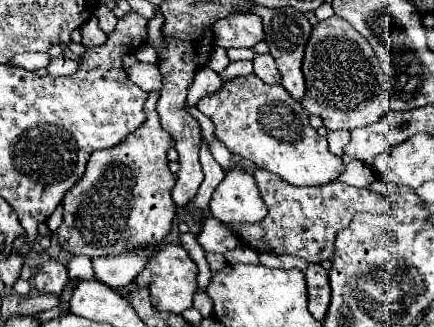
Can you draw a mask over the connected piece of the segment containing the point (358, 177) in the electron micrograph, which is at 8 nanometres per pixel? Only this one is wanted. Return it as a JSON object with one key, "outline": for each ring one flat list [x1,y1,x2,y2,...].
{"outline":[[349,161,345,165,345,173,341,173,339,179,353,187,369,187,371,185,371,169,363,161]]}

